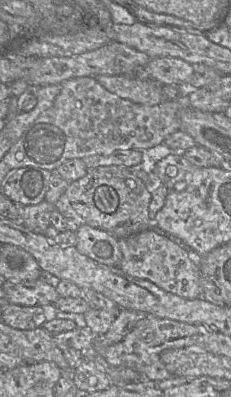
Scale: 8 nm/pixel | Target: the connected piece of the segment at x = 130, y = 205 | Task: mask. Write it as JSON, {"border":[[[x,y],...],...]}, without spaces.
{"border":[[[99,166],[88,169],[84,177],[69,183],[54,206],[61,215],[74,220],[78,226],[88,225],[122,239],[151,229],[149,217],[151,199],[152,194],[129,168]]]}

